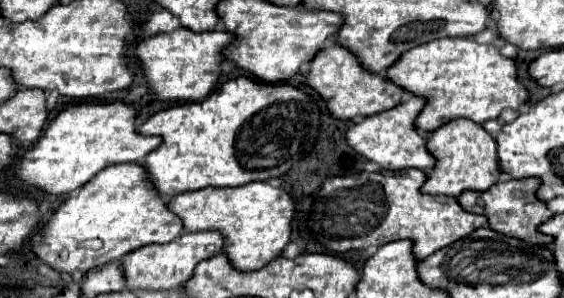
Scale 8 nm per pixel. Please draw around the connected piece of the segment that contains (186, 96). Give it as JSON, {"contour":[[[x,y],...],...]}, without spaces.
{"contour":[[[176,29],[170,33],[158,33],[154,37],[146,37],[138,47],[136,47],[136,57],[142,61],[148,85],[152,93],[162,99],[162,101],[202,101],[206,99],[220,73],[220,65],[224,63],[224,51],[236,41],[234,33],[230,31],[206,31],[206,33],[194,33],[192,29]]]}

